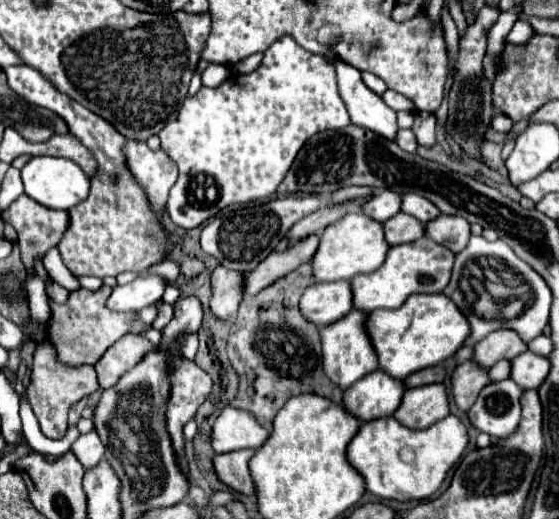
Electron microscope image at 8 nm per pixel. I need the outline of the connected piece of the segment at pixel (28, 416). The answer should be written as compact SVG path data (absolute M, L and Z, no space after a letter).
M26 397L20 400L19 414L22 430L27 443L36 451L51 455L61 455L70 449L72 443L80 436L77 426L70 427L64 438L51 440L43 435L39 423Z

